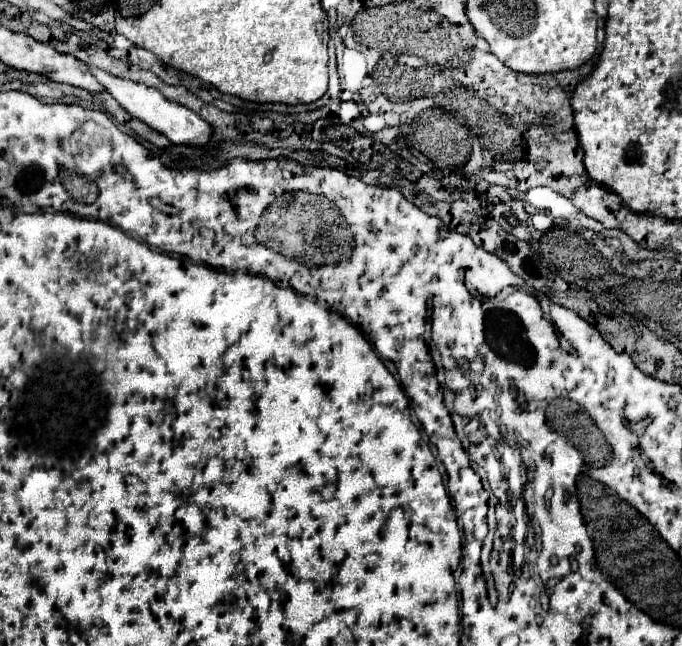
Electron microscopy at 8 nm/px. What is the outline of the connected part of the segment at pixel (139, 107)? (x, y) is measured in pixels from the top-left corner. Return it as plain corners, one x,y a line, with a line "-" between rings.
89,68
93,72
93,76
107,88
107,92
137,120
145,122
147,126
151,126
153,130
157,130
159,134
167,136
173,144
183,144
183,146
207,146
211,142
213,136
213,126
209,122
205,122
199,114
195,114
193,110
167,100
165,96
161,96
161,92
157,88
145,86
145,84
137,84
133,80
125,80
125,78
117,78
109,72
103,72
99,68

